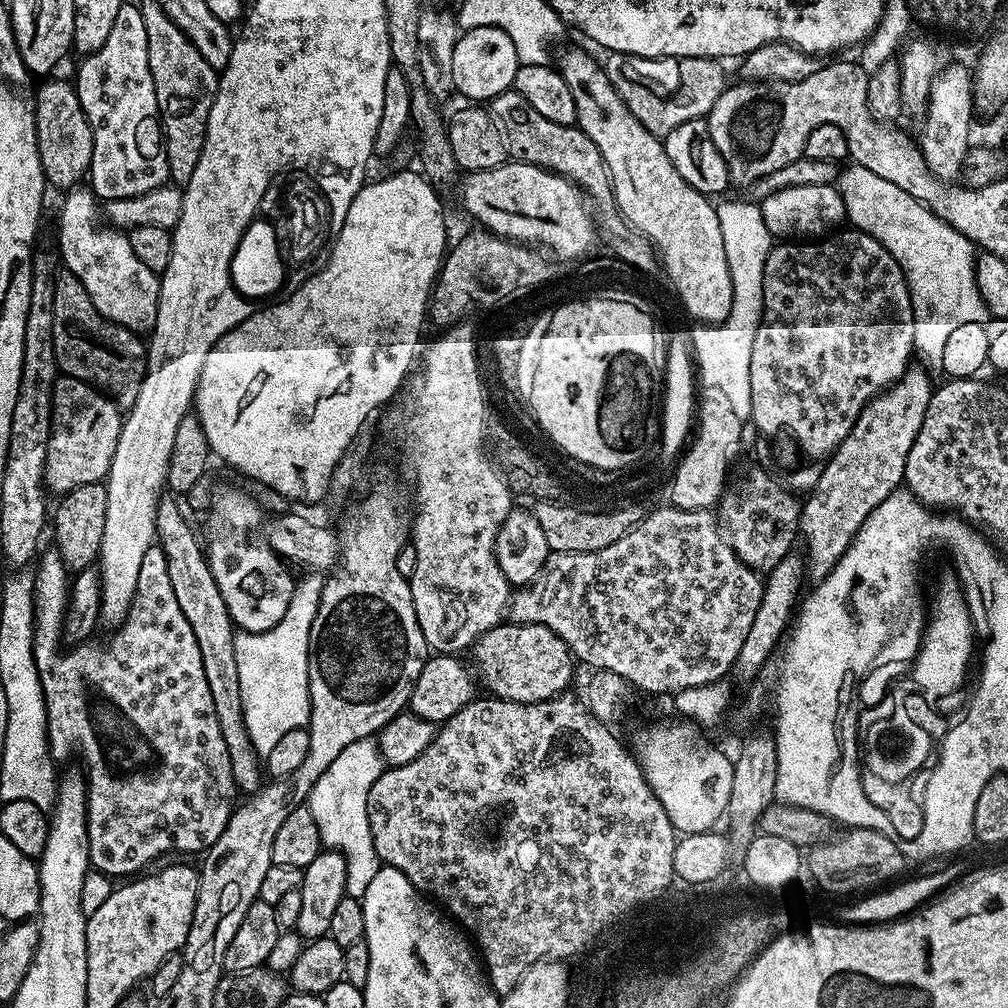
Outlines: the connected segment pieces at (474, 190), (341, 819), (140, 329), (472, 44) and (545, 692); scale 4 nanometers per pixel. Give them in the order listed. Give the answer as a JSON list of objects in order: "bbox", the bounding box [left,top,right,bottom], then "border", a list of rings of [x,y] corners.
[{"bbox":[459,162,598,262],"border":[[[505,162],[490,170],[467,173],[459,181],[459,192],[465,210],[477,220],[475,223],[481,229],[488,229],[493,235],[501,236],[505,240],[527,246],[539,246],[545,253],[553,252],[558,259],[572,260],[571,262],[587,257],[591,253],[588,251],[598,244],[598,224],[584,205],[586,197],[583,191],[568,177],[549,172],[547,168],[539,168],[533,164]]]},{"bbox":[306,738,386,900],"border":[[[369,738],[354,742],[342,750],[338,758],[330,763],[325,773],[309,794],[306,806],[318,822],[320,843],[325,849],[340,852],[346,862],[346,893],[355,900],[363,900],[374,874],[382,867],[378,850],[374,850],[374,838],[368,817],[368,799],[374,782],[386,765],[380,757],[380,746]]]},{"bbox":[58,187,160,334],"border":[[[74,187],[63,198],[58,247],[63,267],[86,286],[86,294],[107,320],[137,334],[151,333],[160,297],[159,275],[138,259],[123,231],[101,223],[97,197],[87,187]]]},{"bbox":[453,27,519,102],"border":[[[496,27],[467,29],[456,41],[453,57],[453,89],[470,102],[488,102],[512,88],[519,68],[517,50],[502,30]]]},{"bbox":[470,624,574,704],"border":[[[495,624],[477,638],[470,655],[479,683],[483,687],[485,684],[493,697],[519,704],[533,704],[569,691],[568,683],[572,680],[574,665],[572,651],[566,642],[562,642],[562,638],[558,638],[558,634],[554,634],[554,630],[541,624]]]}]

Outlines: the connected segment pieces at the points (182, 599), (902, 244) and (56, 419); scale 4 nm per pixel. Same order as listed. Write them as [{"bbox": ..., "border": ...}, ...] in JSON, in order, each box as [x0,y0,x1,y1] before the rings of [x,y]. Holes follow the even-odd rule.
[{"bbox":[155,495,262,794],"border":[[[175,495],[161,496],[156,511],[155,543],[160,545],[162,554],[166,554],[166,570],[170,570],[170,583],[174,585],[174,594],[178,597],[178,607],[186,614],[186,622],[190,622],[190,630],[194,630],[194,638],[198,638],[198,651],[202,653],[202,670],[206,673],[206,682],[210,685],[210,699],[214,701],[214,714],[218,714],[218,727],[222,730],[222,739],[226,741],[226,754],[230,754],[230,770],[237,789],[244,794],[259,792],[262,787],[262,758],[254,750],[250,736],[246,730],[246,720],[242,710],[242,686],[238,683],[238,662],[234,659],[234,638],[236,632],[230,614],[226,610],[226,602],[222,602],[222,592],[214,582],[214,576],[208,565],[205,545],[196,537],[194,529],[188,525],[186,517],[180,513],[180,504]]]},{"bbox":[838,163,986,324],"border":[[[858,163],[851,167],[845,167],[838,179],[847,223],[875,238],[898,262],[912,293],[917,321],[949,319],[958,324],[983,321],[986,305],[976,285],[972,241],[951,228],[945,220],[939,220],[927,204],[915,200],[906,194],[906,190],[898,190],[894,182],[870,174],[870,170]],[[916,212],[920,212],[920,228],[916,228]]]},{"bbox":[44,375,122,494],"border":[[[57,375],[52,391],[52,433],[44,463],[44,486],[49,493],[63,494],[78,486],[99,484],[110,470],[118,438],[122,412],[111,396],[73,376]]]}]

